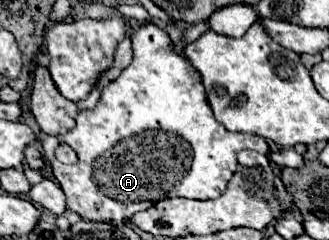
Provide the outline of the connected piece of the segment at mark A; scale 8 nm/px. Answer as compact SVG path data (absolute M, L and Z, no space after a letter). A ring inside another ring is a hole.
M146 23L132 37L132 51L132 63L116 81L102 89L98 105L90 111L80 111L76 117L76 127L64 137L46 137L42 141L44 157L66 195L66 207L86 221L122 223L124 219L132 219L134 213L144 211L152 203L166 197L216 199L226 191L232 175L236 173L236 155L240 149L254 149L270 155L266 139L258 135L228 133L224 125L214 119L200 73L196 73L186 57L172 51L172 41L162 27L156 23ZM62 141L78 153L76 165L62 165L54 157L54 149Z

